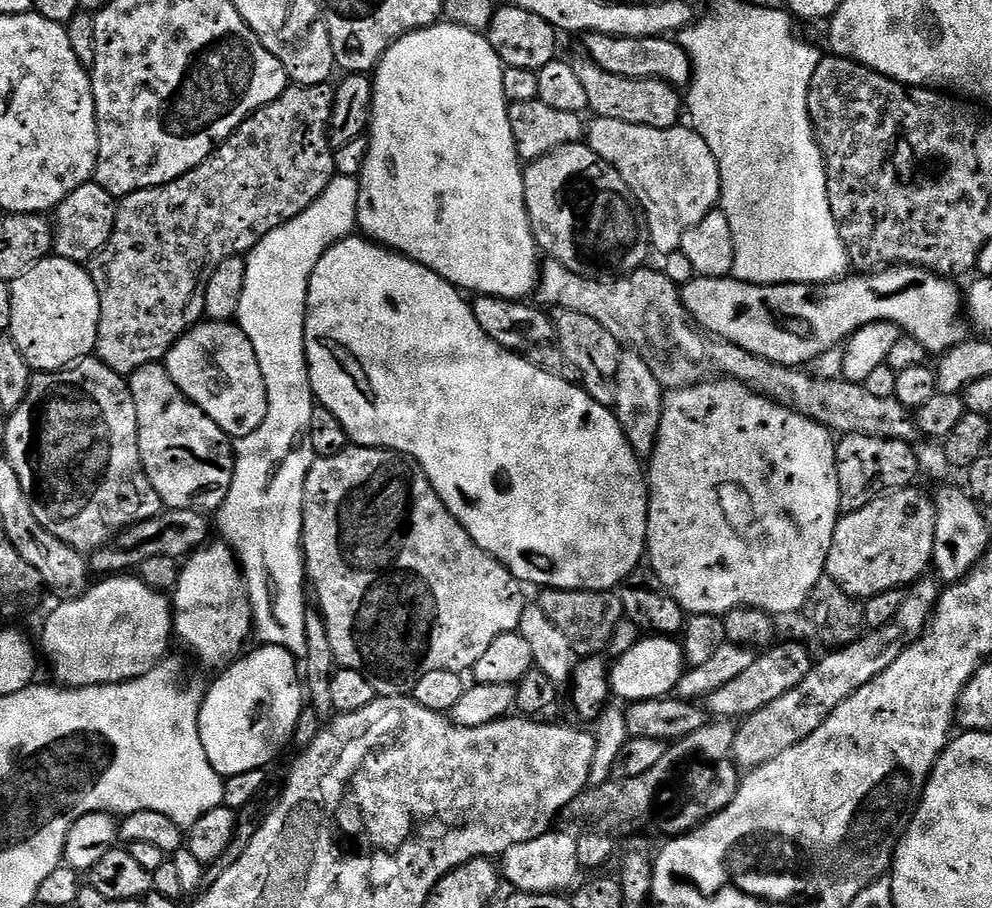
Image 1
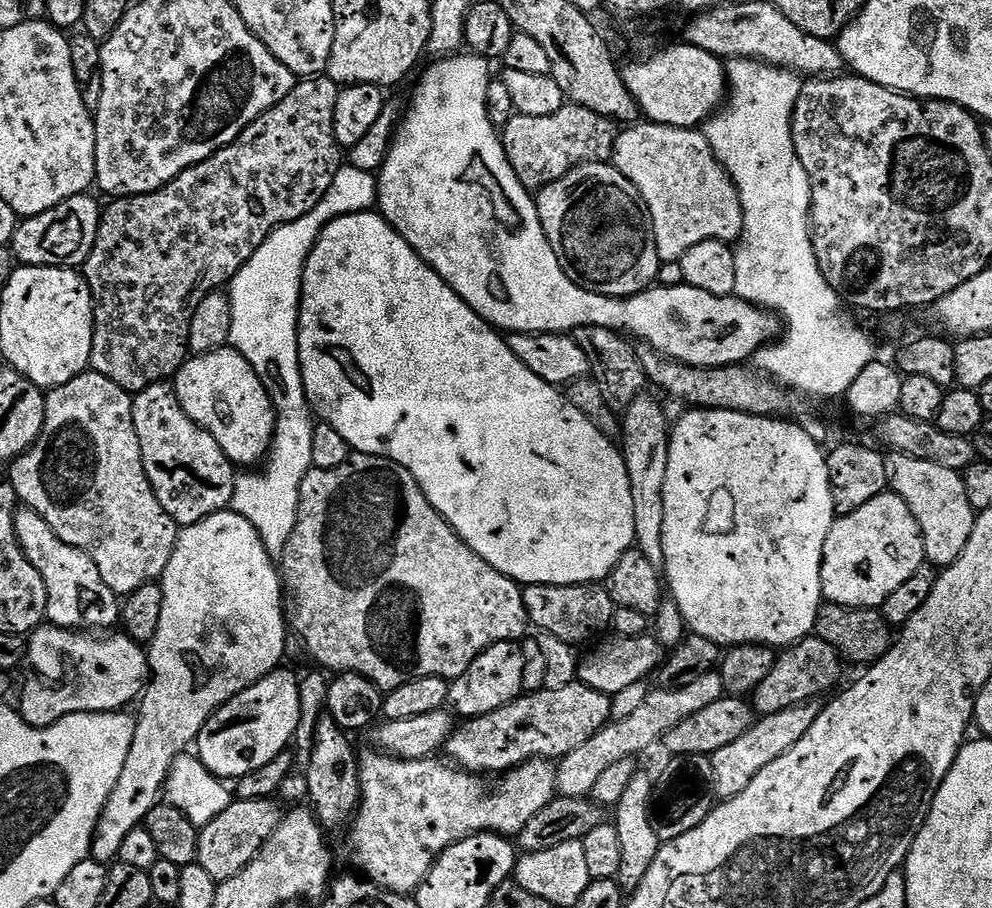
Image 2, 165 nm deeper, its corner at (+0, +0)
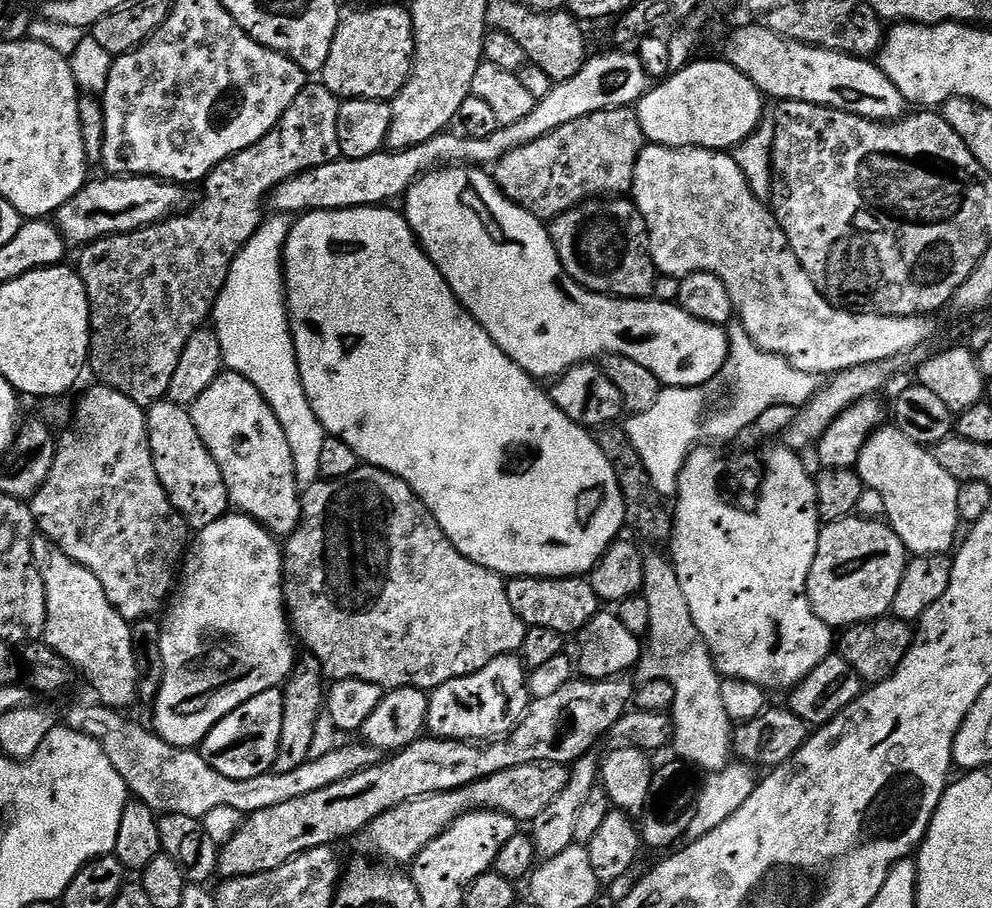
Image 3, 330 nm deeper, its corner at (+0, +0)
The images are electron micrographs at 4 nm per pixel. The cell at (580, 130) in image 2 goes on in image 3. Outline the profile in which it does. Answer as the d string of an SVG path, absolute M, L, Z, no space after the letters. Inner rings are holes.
M632 108L602 110L574 118L574 122L566 122L566 126L558 126L558 130L534 142L518 150L510 150L510 154L506 154L494 165L494 179L502 194L510 198L510 202L522 206L522 210L534 214L542 221L551 222L566 210L583 204L585 200L620 198L631 193L634 166L638 166L638 154L642 154L645 143L640 117Z

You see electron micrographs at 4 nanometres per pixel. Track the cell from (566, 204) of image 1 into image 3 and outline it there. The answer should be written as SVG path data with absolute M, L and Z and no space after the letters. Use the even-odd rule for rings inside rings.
M631 199L585 200L551 221L550 231L566 274L588 291L634 300L652 296L658 273L650 254L648 227Z

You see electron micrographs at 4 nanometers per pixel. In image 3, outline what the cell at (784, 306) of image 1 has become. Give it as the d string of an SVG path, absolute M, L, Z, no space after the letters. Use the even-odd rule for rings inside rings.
M440 166L431 172L424 173L420 179L412 184L412 187L408 189L403 197L402 215L407 220L408 225L411 226L416 239L420 241L424 253L434 262L434 266L440 271L442 278L446 278L450 290L454 290L454 294L460 299L465 310L482 325L486 334L490 334L490 338L494 338L497 346L519 368L526 370L537 381L548 382L560 376L566 370L570 370L576 364L586 364L605 356L625 356L626 358L634 358L634 362L639 362L641 366L646 366L646 370L650 370L650 374L657 376L661 385L666 388L700 388L703 384L709 384L710 381L719 377L721 370L724 368L724 363L728 361L728 334L721 325L702 322L698 318L694 318L694 314L686 314L686 310L682 310L679 303L667 304L655 298L634 300L631 298L600 296L597 292L590 292L578 282L574 282L570 278L570 274L566 274L566 270L558 258L556 247L552 245L552 233L546 227L545 221L538 219L526 210L522 210L522 206L510 202L510 198L506 198L502 194L502 190L496 184L495 179L489 173L487 176L484 172L487 171L480 166Z

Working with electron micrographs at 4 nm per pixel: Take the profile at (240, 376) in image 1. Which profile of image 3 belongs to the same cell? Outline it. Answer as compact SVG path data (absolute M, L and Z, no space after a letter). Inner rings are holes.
M223 371L202 394L190 406L192 421L214 462L222 470L222 478L226 482L229 501L236 504L241 513L252 517L260 524L263 524L273 537L287 538L298 526L300 521L300 497L302 495L301 485L296 483L296 471L294 470L294 454L290 450L290 442L286 442L286 434L282 430L282 422L270 410L266 398L242 374L237 372Z

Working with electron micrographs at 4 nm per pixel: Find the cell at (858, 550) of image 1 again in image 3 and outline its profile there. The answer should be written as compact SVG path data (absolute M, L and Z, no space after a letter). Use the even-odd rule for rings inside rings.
M853 514L845 520L824 524L808 579L808 597L814 614L833 630L887 617L909 559L902 538L883 519Z

